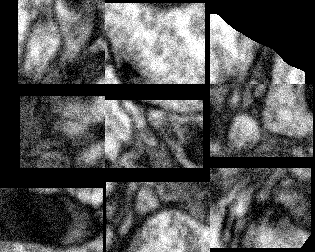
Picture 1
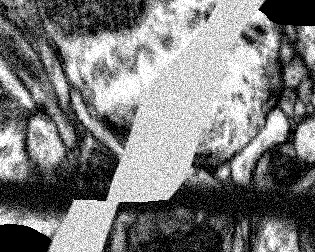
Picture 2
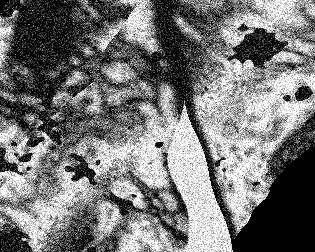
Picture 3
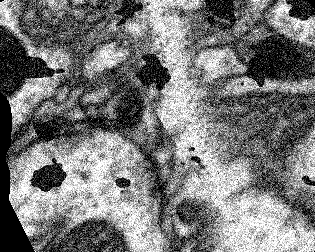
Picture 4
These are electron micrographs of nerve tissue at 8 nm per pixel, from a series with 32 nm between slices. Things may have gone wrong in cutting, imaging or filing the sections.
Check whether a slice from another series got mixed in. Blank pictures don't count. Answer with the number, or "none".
none

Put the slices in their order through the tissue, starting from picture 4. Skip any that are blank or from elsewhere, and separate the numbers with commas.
4, 1, 2, 3

